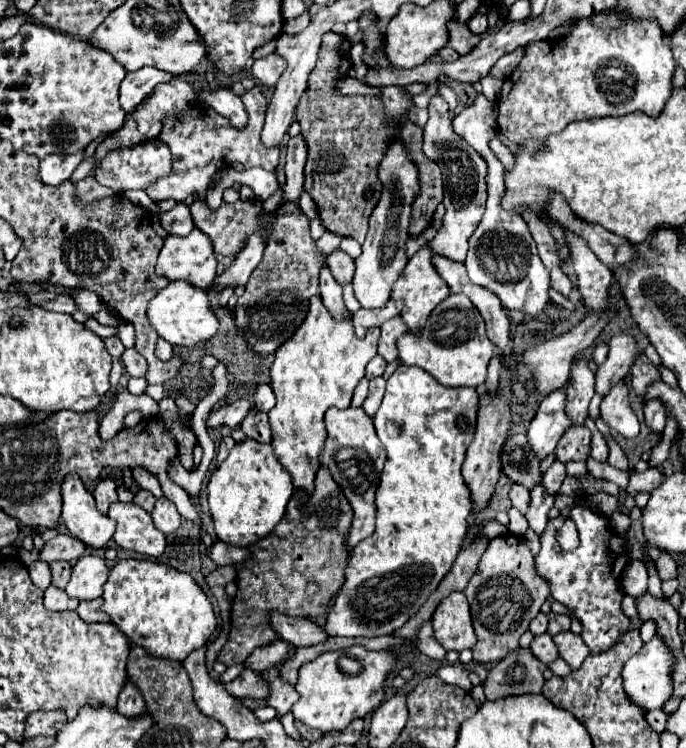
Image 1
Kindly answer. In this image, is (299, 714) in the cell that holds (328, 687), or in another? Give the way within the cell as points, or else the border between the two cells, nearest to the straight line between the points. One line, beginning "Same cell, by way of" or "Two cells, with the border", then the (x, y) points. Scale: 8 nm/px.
Same cell, by way of (320, 704)

